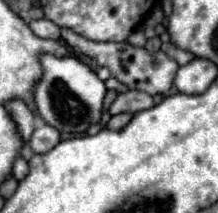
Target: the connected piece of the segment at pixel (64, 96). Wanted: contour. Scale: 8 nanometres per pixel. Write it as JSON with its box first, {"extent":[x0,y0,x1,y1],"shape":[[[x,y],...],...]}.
{"extent":[34,54,106,134],"shape":[[[50,54],[42,56],[44,78],[34,88],[34,100],[38,106],[38,116],[60,132],[86,134],[92,124],[98,124],[102,116],[102,102],[106,94],[104,82],[78,58],[56,58]]]}

